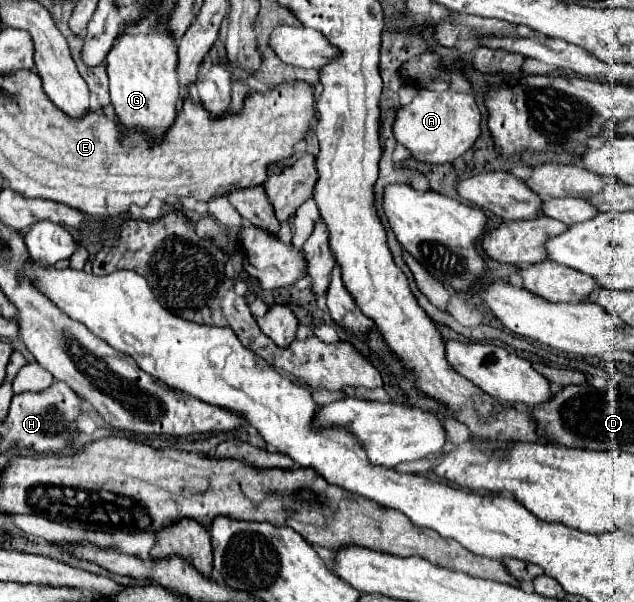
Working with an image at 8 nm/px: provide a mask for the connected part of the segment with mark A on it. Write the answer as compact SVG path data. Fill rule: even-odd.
M445 89L441 93L419 91L411 103L397 109L393 135L395 141L401 143L419 163L443 165L455 161L467 149L471 149L471 145L479 137L479 121L481 115L477 103L469 93L459 93L451 89Z

